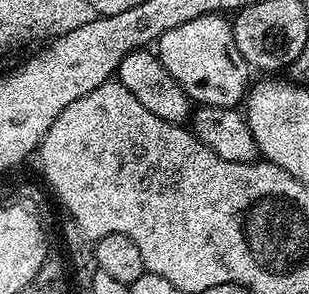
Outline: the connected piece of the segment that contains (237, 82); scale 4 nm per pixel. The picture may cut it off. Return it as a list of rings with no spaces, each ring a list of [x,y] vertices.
[[[224,16],[197,17],[197,21],[185,21],[185,25],[169,29],[157,40],[157,54],[165,69],[196,104],[238,108],[244,102],[249,90],[249,68],[245,57],[241,57],[241,49],[237,49],[231,23]]]

